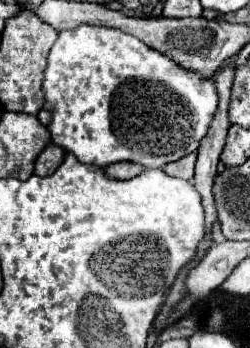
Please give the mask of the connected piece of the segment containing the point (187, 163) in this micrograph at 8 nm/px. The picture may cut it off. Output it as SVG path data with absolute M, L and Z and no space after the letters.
M187 155L187 157L183 157L175 163L167 163L163 167L163 171L171 177L181 177L181 179L191 181L193 179L193 169L195 169L195 159L197 159L197 155Z

